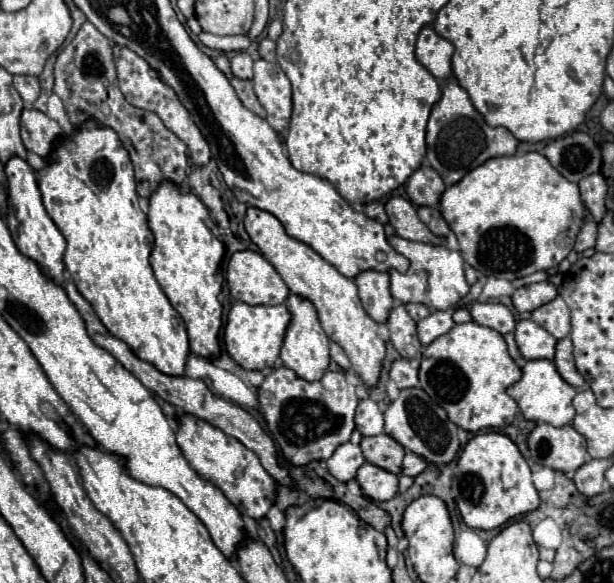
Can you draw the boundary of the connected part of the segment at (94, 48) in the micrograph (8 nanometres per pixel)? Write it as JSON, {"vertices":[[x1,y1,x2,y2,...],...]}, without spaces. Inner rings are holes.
{"vertices":[[89,21,81,25,73,41,59,53,55,63,55,93,63,99,63,105,71,117,73,125,93,117,97,123,107,125,119,133,121,143,129,151,129,157,135,167,137,193,149,197,157,185,165,179,183,185,187,179,187,147,183,141,171,133,159,115,133,107,125,101,123,93,115,83,115,63,113,63,115,43,101,35]]}

